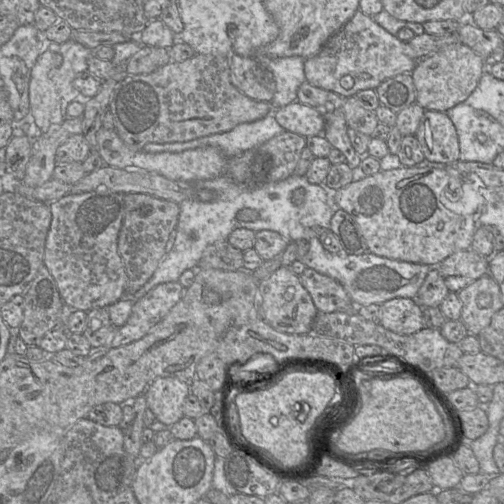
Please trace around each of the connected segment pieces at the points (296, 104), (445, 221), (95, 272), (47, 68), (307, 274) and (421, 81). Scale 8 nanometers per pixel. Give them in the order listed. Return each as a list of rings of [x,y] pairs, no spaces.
[[[298,100],[273,110],[274,117],[285,131],[304,137],[322,134],[325,128],[325,118],[314,107]]]
[[[391,158],[391,162],[383,161],[383,169],[376,174],[358,175],[353,182],[337,190],[335,201],[358,224],[370,253],[392,260],[437,267],[450,255],[471,249],[474,233],[478,228],[473,217],[457,214],[441,202],[441,195],[446,187],[456,190],[461,189],[462,184],[463,176],[453,166],[424,161],[417,166],[405,167],[393,163]]]
[[[110,189],[68,194],[49,204],[52,221],[46,237],[44,265],[53,276],[60,297],[71,310],[88,312],[94,308],[107,308],[126,293],[127,274],[118,252],[118,235],[125,215],[124,193]]]
[[[69,39],[63,43],[51,41],[48,48],[37,58],[31,71],[29,102],[30,112],[42,133],[46,133],[51,127],[62,124],[67,118],[67,106],[80,94],[74,80],[78,74],[88,70],[87,61],[92,54],[91,49]]]
[[[308,267],[299,277],[319,313],[356,311],[350,296],[335,279]]]
[[[458,43],[417,61],[411,72],[416,91],[416,103],[425,110],[447,112],[465,101],[478,86],[486,71],[485,59],[469,46]]]

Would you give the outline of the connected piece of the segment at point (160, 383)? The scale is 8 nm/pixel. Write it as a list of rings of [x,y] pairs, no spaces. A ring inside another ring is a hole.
[[[158,377],[144,392],[147,407],[158,421],[171,426],[183,415],[183,403],[190,393],[189,381],[176,377]]]

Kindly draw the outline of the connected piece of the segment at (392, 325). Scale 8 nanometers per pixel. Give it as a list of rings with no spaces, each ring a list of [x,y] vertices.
[[[394,298],[380,305],[379,323],[386,329],[409,335],[425,328],[422,308],[410,298]]]

